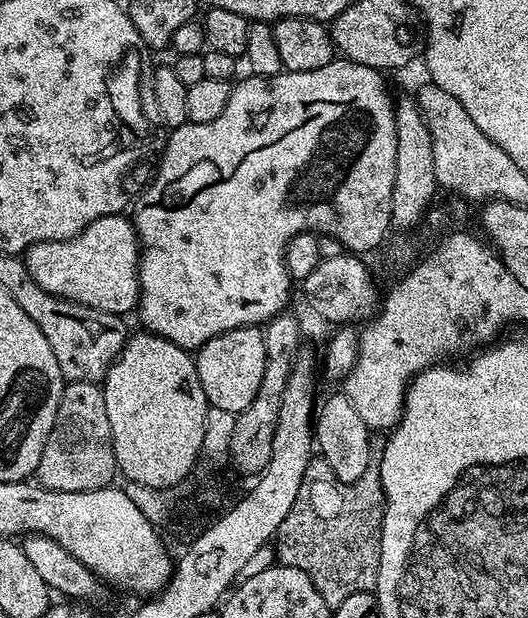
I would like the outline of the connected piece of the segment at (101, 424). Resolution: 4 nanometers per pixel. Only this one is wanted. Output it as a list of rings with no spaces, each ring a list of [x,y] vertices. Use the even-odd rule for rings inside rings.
[[[71,381],[59,399],[59,411],[51,435],[37,464],[36,484],[51,491],[95,491],[107,489],[118,476],[113,450],[111,419],[107,419],[105,390],[96,381]]]

